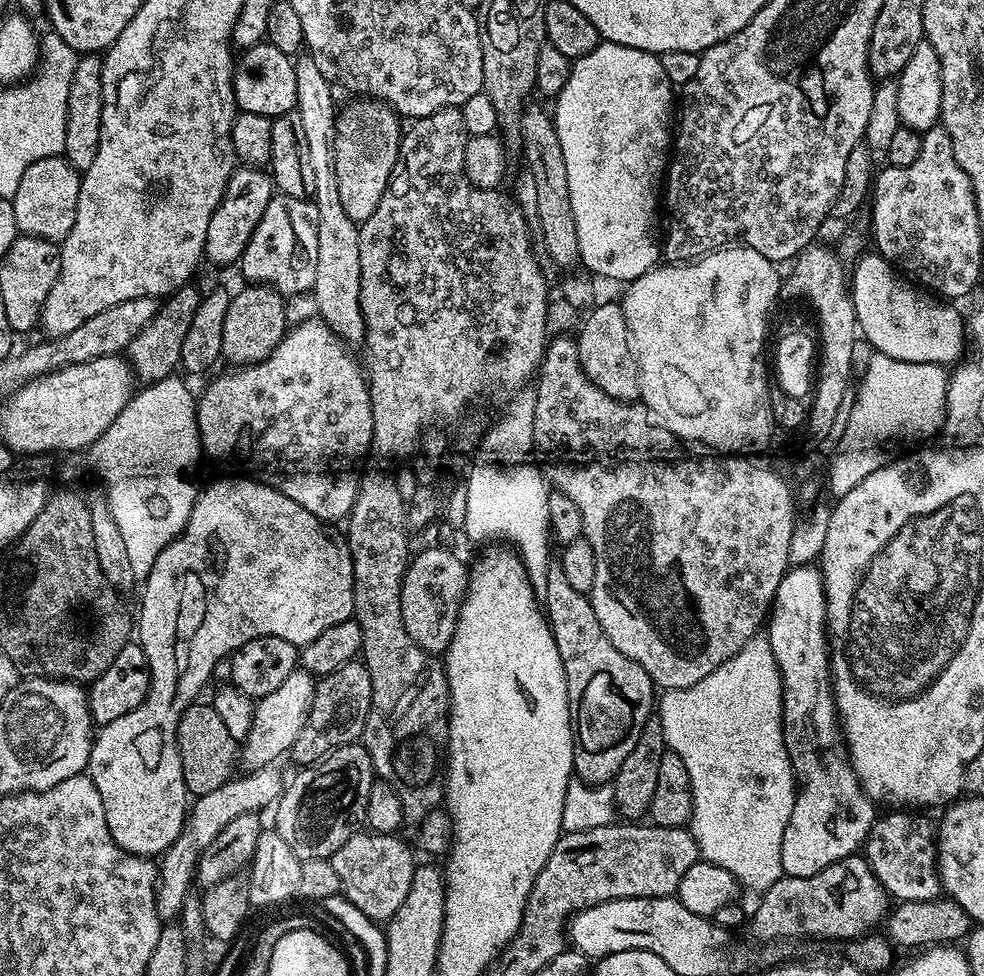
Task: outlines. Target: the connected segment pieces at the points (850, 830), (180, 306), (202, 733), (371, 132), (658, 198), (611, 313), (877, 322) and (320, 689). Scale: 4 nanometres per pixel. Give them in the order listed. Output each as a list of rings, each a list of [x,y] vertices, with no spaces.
[[[792,566],[785,572],[772,600],[766,635],[784,683],[784,741],[798,781],[794,810],[782,834],[782,870],[786,876],[806,878],[842,858],[857,855],[863,849],[878,815],[877,805],[864,793],[848,763],[848,745],[844,742],[836,715],[836,698],[832,694],[830,675],[830,641],[824,614],[824,580],[820,577],[819,567]]]
[[[192,287],[179,288],[167,297],[154,314],[154,318],[150,318],[150,323],[142,326],[138,338],[130,342],[126,350],[126,359],[132,366],[135,379],[139,383],[141,380],[141,385],[147,386],[156,380],[166,379],[177,371],[175,368],[181,367],[182,342],[186,342],[186,330],[190,330],[190,322],[194,322],[194,314],[202,299],[202,292]]]
[[[195,702],[181,714],[181,720],[177,726],[178,750],[182,758],[182,774],[193,797],[210,794],[210,790],[218,790],[226,781],[234,775],[232,763],[238,760],[238,744],[232,739],[230,730],[218,718],[218,710],[214,710],[211,703]]]
[[[352,98],[348,105],[341,107],[336,113],[336,134],[332,138],[332,152],[336,156],[336,173],[338,174],[338,198],[342,198],[342,210],[350,214],[350,218],[363,222],[374,214],[388,181],[392,179],[392,171],[400,159],[400,137],[402,135],[401,117],[389,104],[375,98]]]
[[[601,42],[590,54],[578,58],[572,65],[572,73],[560,95],[555,97],[554,119],[558,130],[558,142],[562,142],[562,158],[566,158],[566,182],[570,186],[570,206],[574,206],[574,226],[578,230],[579,263],[608,280],[631,282],[657,267],[662,260],[662,232],[656,227],[662,224],[662,185],[670,163],[670,149],[674,144],[674,85],[662,70],[659,55],[654,52],[634,50],[630,46],[618,46]]]
[[[619,303],[600,304],[587,313],[588,317],[579,325],[580,336],[575,337],[576,349],[580,355],[580,368],[588,375],[595,384],[606,394],[610,394],[612,400],[622,400],[625,402],[636,402],[640,400],[640,373],[636,371],[636,357],[633,349],[630,347],[630,337],[624,309]]]
[[[870,252],[862,256],[863,254],[855,261],[856,268],[852,270],[850,276],[850,291],[859,331],[875,347],[873,349],[879,355],[902,362],[941,366],[957,363],[966,352],[966,322],[965,319],[963,322],[961,314],[955,309],[956,306],[914,285],[895,265],[889,263],[879,253]]]
[[[363,659],[346,662],[330,675],[319,677],[306,722],[298,738],[294,738],[291,759],[296,759],[300,766],[316,764],[335,748],[357,743],[363,737],[371,701],[370,670],[364,665]]]

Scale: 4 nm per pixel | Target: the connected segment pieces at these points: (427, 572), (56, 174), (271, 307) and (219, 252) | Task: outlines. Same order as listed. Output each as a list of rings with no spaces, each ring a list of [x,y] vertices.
[[[433,547],[411,557],[408,569],[404,571],[400,601],[406,634],[410,634],[410,638],[414,638],[418,646],[422,646],[422,650],[443,654],[450,646],[460,617],[460,604],[464,601],[464,593],[468,591],[470,568],[455,556],[457,553],[453,549]]]
[[[63,155],[38,158],[38,162],[34,162],[34,166],[30,166],[26,174],[22,174],[18,190],[10,197],[17,229],[26,236],[63,242],[74,226],[80,177],[81,173],[74,166],[70,166],[70,162]]]
[[[255,282],[249,283],[248,288],[244,288],[240,293],[233,295],[228,302],[228,309],[226,310],[226,322],[223,323],[222,326],[222,356],[226,361],[229,360],[229,365],[232,366],[243,366],[245,364],[257,364],[258,362],[262,362],[267,356],[274,351],[274,349],[278,346],[278,342],[282,337],[284,337],[285,332],[288,331],[290,327],[290,321],[288,321],[288,312],[284,309],[284,304],[286,304],[285,297],[281,296],[279,292],[276,291],[275,288],[266,285],[266,284],[257,284]]]
[[[237,167],[226,186],[222,202],[210,218],[210,226],[206,230],[204,260],[212,264],[235,265],[240,255],[246,250],[258,222],[262,222],[262,214],[266,214],[266,206],[272,200],[273,195],[274,181],[263,167]]]

